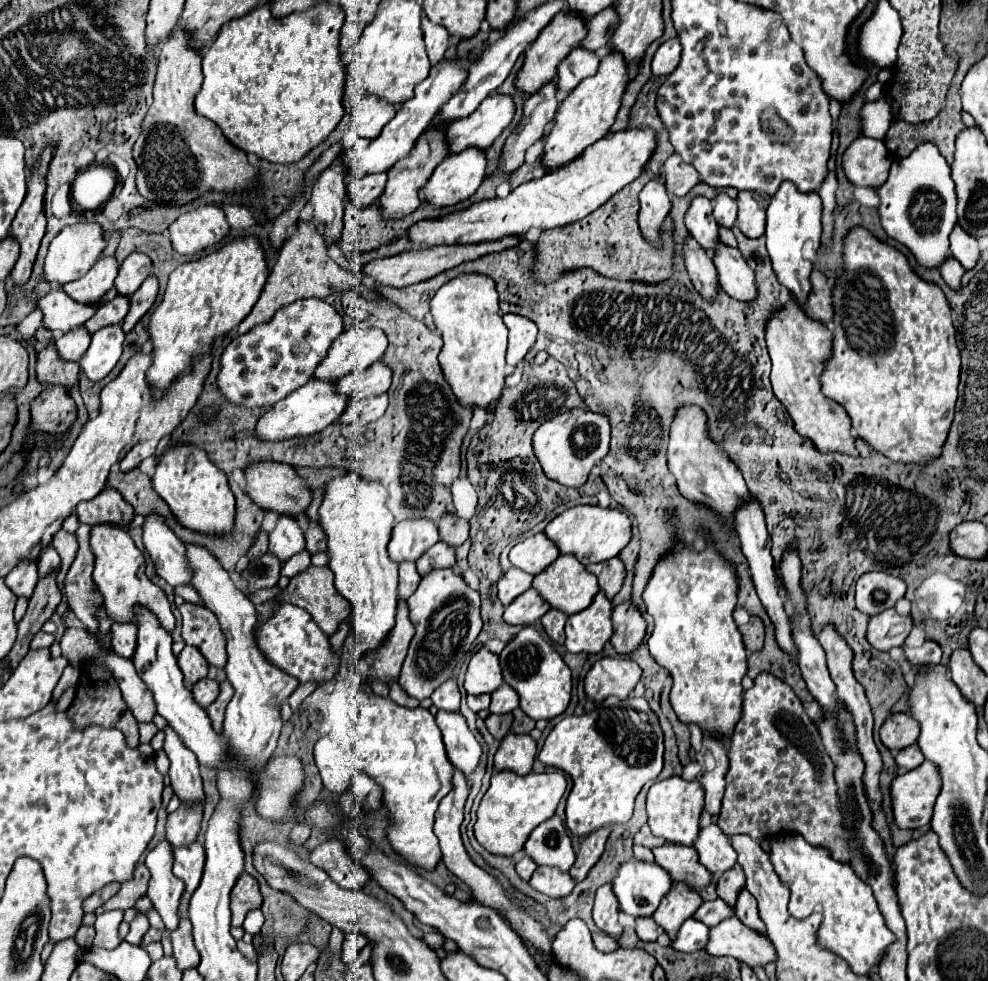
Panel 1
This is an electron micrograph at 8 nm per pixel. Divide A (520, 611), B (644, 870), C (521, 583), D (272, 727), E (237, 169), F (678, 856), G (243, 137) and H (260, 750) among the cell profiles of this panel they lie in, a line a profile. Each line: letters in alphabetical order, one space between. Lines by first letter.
A
B
C
D H
E
F
G

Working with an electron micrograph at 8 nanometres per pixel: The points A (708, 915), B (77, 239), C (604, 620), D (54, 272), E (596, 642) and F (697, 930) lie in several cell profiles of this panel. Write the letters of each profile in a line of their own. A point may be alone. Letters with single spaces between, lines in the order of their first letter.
A
B D
C E
F

